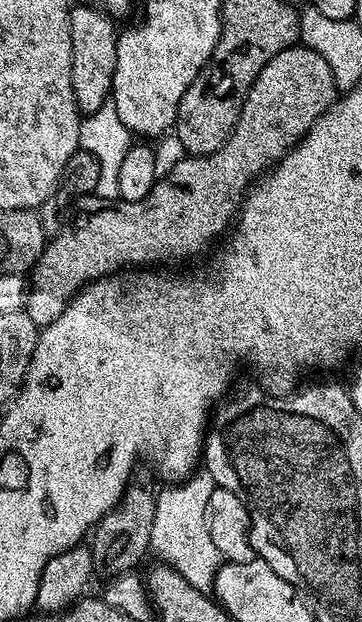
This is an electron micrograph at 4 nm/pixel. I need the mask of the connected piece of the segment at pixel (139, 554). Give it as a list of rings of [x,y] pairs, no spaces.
[[[133,482],[114,510],[108,511],[100,519],[92,533],[90,541],[93,562],[103,565],[111,574],[123,574],[133,570],[133,567],[151,548],[150,534],[154,527],[154,513],[156,512],[156,495],[150,488]]]

